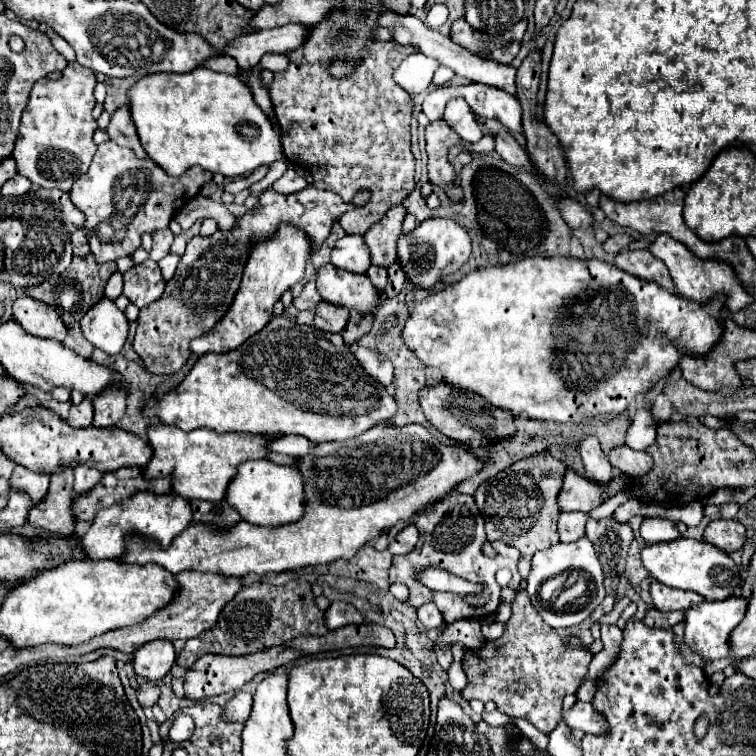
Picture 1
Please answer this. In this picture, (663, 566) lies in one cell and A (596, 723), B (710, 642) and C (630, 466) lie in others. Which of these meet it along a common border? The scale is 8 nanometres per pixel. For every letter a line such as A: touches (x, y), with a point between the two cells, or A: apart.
A: apart
B: touches (720, 599)
C: apart

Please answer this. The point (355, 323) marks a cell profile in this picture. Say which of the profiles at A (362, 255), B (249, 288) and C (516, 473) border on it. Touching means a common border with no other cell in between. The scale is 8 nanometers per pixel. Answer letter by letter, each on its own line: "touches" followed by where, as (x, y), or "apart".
A: apart
B: apart
C: apart

